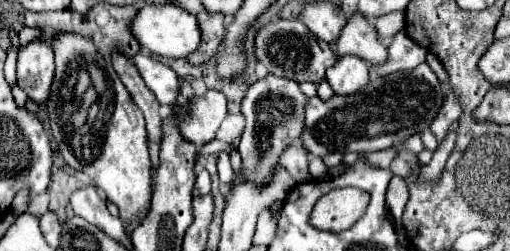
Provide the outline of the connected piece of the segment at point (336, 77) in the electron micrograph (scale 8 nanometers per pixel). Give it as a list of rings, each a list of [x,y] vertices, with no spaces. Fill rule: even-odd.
[[[344,55],[326,71],[326,79],[334,95],[354,95],[368,83],[368,63],[358,57]]]

